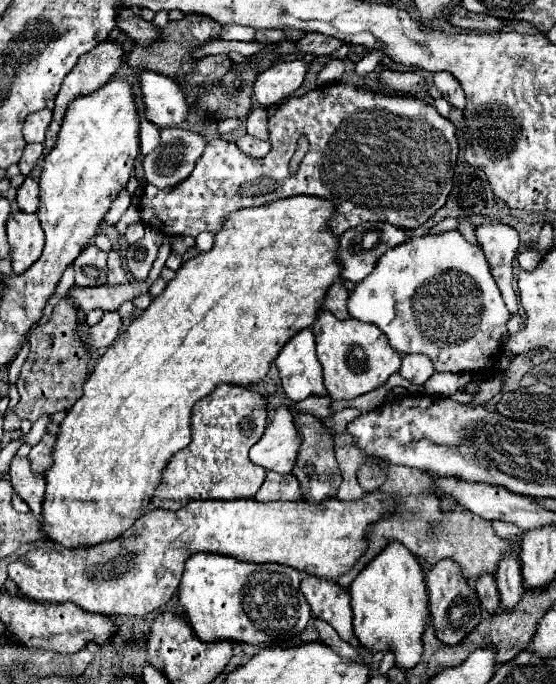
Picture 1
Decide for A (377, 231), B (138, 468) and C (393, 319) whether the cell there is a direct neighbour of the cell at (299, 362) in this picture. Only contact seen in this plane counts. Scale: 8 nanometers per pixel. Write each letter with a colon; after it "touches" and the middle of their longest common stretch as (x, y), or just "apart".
A: apart
B: touches (288, 340)
C: apart

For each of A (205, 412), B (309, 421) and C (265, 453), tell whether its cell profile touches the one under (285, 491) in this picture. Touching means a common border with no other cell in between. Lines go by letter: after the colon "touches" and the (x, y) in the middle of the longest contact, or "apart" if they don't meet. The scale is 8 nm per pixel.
A: touches (261, 484)
B: touches (298, 484)
C: touches (278, 472)

